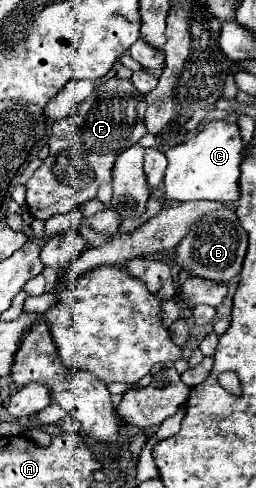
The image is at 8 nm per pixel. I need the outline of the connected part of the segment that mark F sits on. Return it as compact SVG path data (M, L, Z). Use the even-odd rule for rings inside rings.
M110 78L94 88L94 92L76 104L76 110L60 120L54 122L52 134L50 134L50 156L42 162L42 166L32 174L32 178L26 182L26 204L34 218L48 220L54 214L68 212L74 206L80 206L88 200L92 200L98 192L98 186L112 180L112 166L116 158L130 146L134 146L144 134L144 112L146 112L146 100L144 96L134 88L134 84L126 78Z

